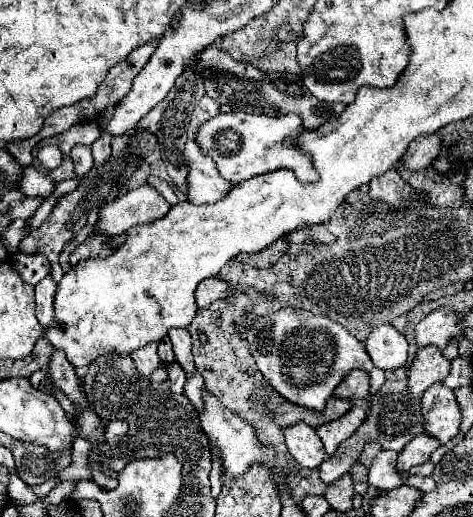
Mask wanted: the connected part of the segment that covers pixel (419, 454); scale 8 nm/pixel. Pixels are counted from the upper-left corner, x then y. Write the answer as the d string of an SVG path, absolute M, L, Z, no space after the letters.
M421 433L419 437L415 437L415 439L399 453L399 459L397 459L397 469L399 469L399 473L403 475L403 473L409 471L411 467L429 461L429 455L431 455L439 445L441 445L441 443L435 441L435 437L431 437L431 435L427 435L427 433Z

